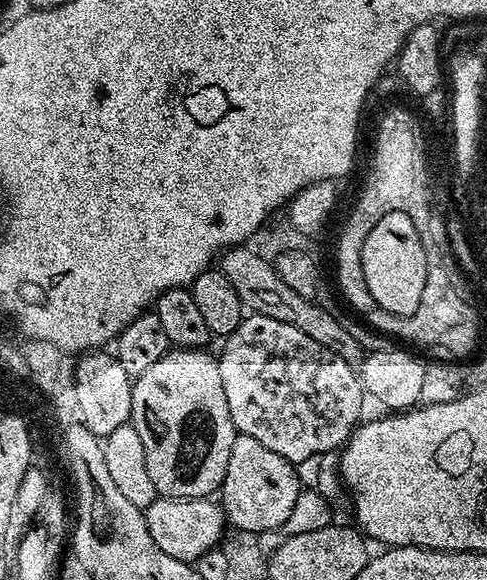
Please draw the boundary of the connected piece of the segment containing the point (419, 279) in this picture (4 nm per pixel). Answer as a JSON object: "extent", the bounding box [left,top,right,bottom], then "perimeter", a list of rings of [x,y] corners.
{"extent":[359,211,427,317],"perimeter":[[[406,211],[385,214],[365,239],[359,264],[365,271],[365,283],[373,295],[376,306],[398,317],[408,317],[421,303],[427,278],[427,260],[423,238],[417,235],[415,221]]]}

